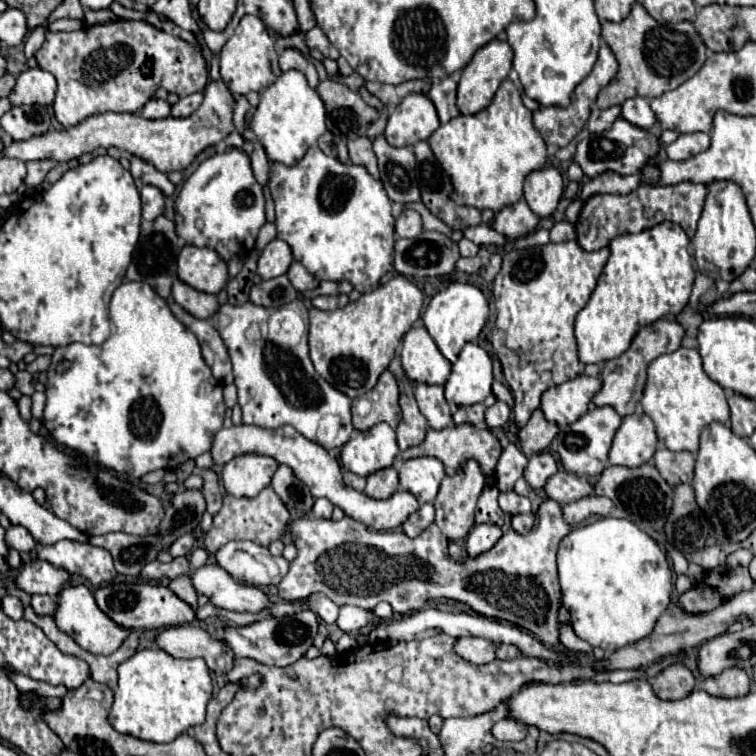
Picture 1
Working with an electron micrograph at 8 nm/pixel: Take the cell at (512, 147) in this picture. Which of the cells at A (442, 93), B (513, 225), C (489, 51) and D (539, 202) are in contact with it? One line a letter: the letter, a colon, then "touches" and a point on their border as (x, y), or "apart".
A: touches (450, 118)
B: touches (508, 204)
C: touches (491, 99)
D: touches (528, 174)

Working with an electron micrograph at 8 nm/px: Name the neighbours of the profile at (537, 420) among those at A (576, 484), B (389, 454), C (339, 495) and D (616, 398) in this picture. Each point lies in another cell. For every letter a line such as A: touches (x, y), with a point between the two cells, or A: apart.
A: apart
B: apart
C: apart
D: apart

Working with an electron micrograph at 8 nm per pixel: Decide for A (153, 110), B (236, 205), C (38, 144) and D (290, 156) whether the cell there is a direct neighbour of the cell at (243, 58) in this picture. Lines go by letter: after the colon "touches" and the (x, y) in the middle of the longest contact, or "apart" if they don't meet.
A: apart
B: apart
C: touches (227, 87)
D: touches (267, 86)

